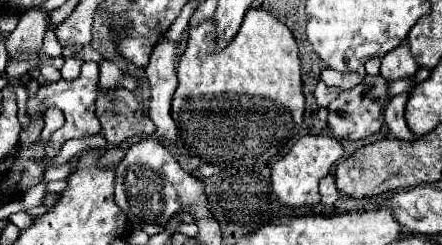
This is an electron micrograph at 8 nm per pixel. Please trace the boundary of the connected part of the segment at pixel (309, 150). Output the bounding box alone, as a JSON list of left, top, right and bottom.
[271,135,343,207]

